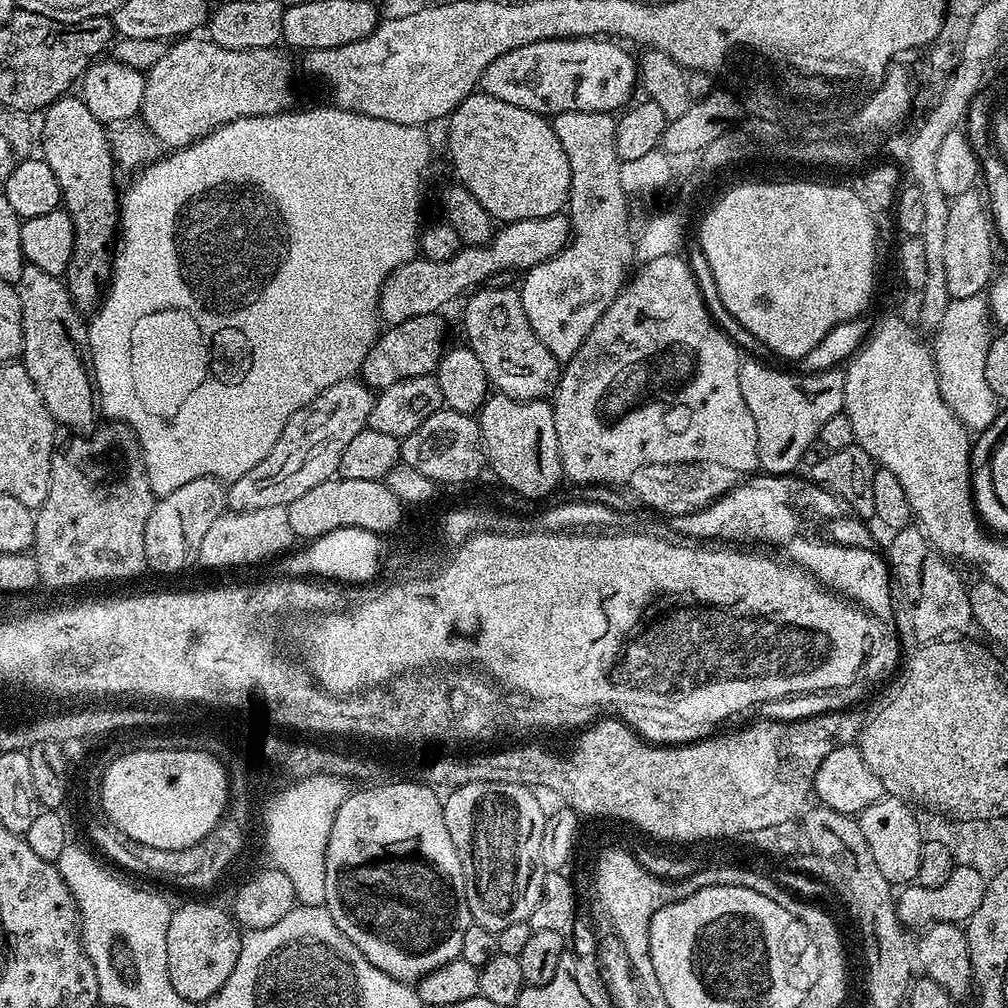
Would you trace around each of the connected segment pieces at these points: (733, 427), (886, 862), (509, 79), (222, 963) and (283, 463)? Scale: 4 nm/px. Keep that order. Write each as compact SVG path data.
M677 254L674 256L663 256L662 258L654 258L653 260L643 261L639 266L640 269L635 269L634 275L625 283L624 287L617 294L605 313L598 318L598 322L593 329L590 330L588 337L578 346L578 350L572 357L570 357L563 365L558 381L558 387L554 392L554 407L552 413L554 414L554 426L558 434L558 450L560 451L560 467L563 475L568 476L578 486L585 486L590 480L621 480L621 477L628 476L636 465L644 464L645 461L669 461L669 460L720 460L720 464L731 466L731 468L745 469L749 474L757 471L760 459L758 458L758 430L756 429L756 419L754 414L750 414L750 410L746 406L746 398L742 398L742 386L740 385L740 366L742 363L742 356L736 353L734 345L728 341L728 336L719 328L718 325L712 321L710 313L704 309L704 296L700 293L700 284L696 281L696 276L692 273L692 268L683 260L683 255Z
M887 794L874 802L874 806L866 806L866 810L858 813L863 837L866 838L870 851L874 853L874 862L882 870L884 879L888 879L893 886L911 885L919 874L925 841L919 833L915 816L913 805L907 800Z
M612 38L539 40L494 58L479 87L510 106L522 106L545 118L567 112L615 113L633 99L632 91L638 88L637 57L623 47L627 48Z
M188 902L173 911L167 927L167 970L182 998L203 1004L218 992L237 965L241 929L224 909L204 902Z
M359 378L339 380L334 386L322 390L322 394L314 398L314 402L299 408L290 418L290 422L286 422L282 434L278 434L278 442L274 442L274 450L270 450L270 454L266 454L266 458L262 458L262 462L258 462L254 470L246 470L246 474L227 485L228 508L234 512L249 512L266 510L266 506L287 506L294 502L294 498L302 498L306 490L314 490L314 486L333 479L337 475L336 467L342 458L342 450L346 450L350 438L368 427L373 399L373 389Z

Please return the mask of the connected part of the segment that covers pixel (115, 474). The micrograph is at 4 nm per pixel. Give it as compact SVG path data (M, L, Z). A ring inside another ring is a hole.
M108 422L87 434L76 434L73 440L64 448L64 453L57 455L52 462L52 477L50 490L46 502L36 512L36 543L34 555L40 567L40 579L52 588L76 588L79 584L96 584L99 580L128 580L140 571L145 571L144 539L146 538L146 522L150 512L158 499L152 492L148 475L144 469L144 454L140 450L140 443L135 432L126 424Z

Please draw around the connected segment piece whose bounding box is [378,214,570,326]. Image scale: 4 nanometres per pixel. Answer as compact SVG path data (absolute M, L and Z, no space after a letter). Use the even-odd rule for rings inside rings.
M557 214L547 216L546 218L526 218L525 220L510 220L503 226L495 229L492 239L484 244L474 244L464 246L457 251L454 258L446 262L430 262L423 258L417 258L398 266L384 279L384 285L380 291L380 306L378 316L385 325L401 324L410 318L418 318L422 314L431 312L439 313L440 308L447 306L451 300L456 300L460 295L471 293L473 290L487 285L490 277L496 276L506 270L514 270L519 273L521 270L527 270L538 266L539 263L546 262L554 258L558 253L569 244L570 227L567 215Z

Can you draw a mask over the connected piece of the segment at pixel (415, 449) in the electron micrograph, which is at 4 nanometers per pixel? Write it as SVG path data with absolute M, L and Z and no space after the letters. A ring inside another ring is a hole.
M441 407L440 411L430 414L414 434L403 437L400 446L400 459L403 463L414 466L418 474L426 474L426 478L435 480L437 485L468 484L480 476L480 471L485 471L486 457L484 455L484 442L480 439L480 426L475 415L467 412L455 412L452 408Z

